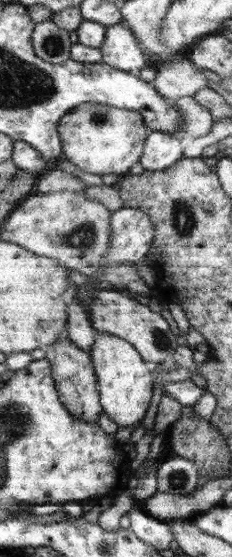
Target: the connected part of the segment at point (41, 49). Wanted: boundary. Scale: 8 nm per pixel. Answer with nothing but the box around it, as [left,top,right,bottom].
[33,19,70,63]

